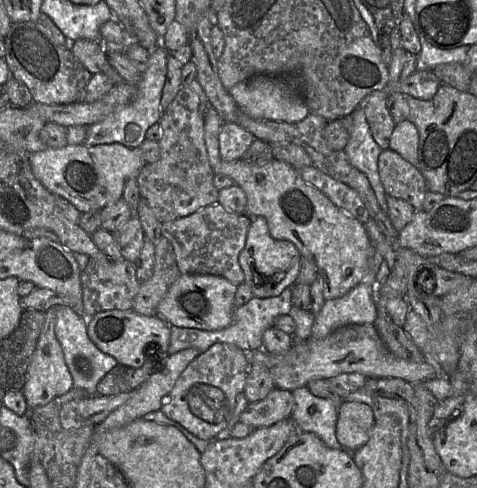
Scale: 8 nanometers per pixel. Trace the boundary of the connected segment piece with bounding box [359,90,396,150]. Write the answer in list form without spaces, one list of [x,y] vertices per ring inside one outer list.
[[[374,91],[368,94],[359,105],[366,115],[375,142],[383,149],[390,148],[390,137],[396,123],[387,108],[388,92]]]

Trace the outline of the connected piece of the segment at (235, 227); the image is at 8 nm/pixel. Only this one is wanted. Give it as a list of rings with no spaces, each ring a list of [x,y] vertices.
[[[214,203],[190,215],[162,223],[161,235],[171,243],[181,274],[220,276],[238,286],[244,282],[238,256],[245,246],[250,223],[247,215],[233,213],[220,203]]]

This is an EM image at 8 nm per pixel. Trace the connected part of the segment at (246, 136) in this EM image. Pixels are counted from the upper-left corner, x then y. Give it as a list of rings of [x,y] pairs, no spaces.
[[[224,122],[218,134],[219,153],[222,161],[241,159],[256,137],[237,124]]]

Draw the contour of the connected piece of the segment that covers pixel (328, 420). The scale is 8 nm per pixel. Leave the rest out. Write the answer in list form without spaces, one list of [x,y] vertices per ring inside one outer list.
[[[307,386],[293,390],[292,394],[295,408],[291,418],[299,432],[317,435],[329,448],[349,451],[336,438],[338,404],[329,398],[315,396]]]

